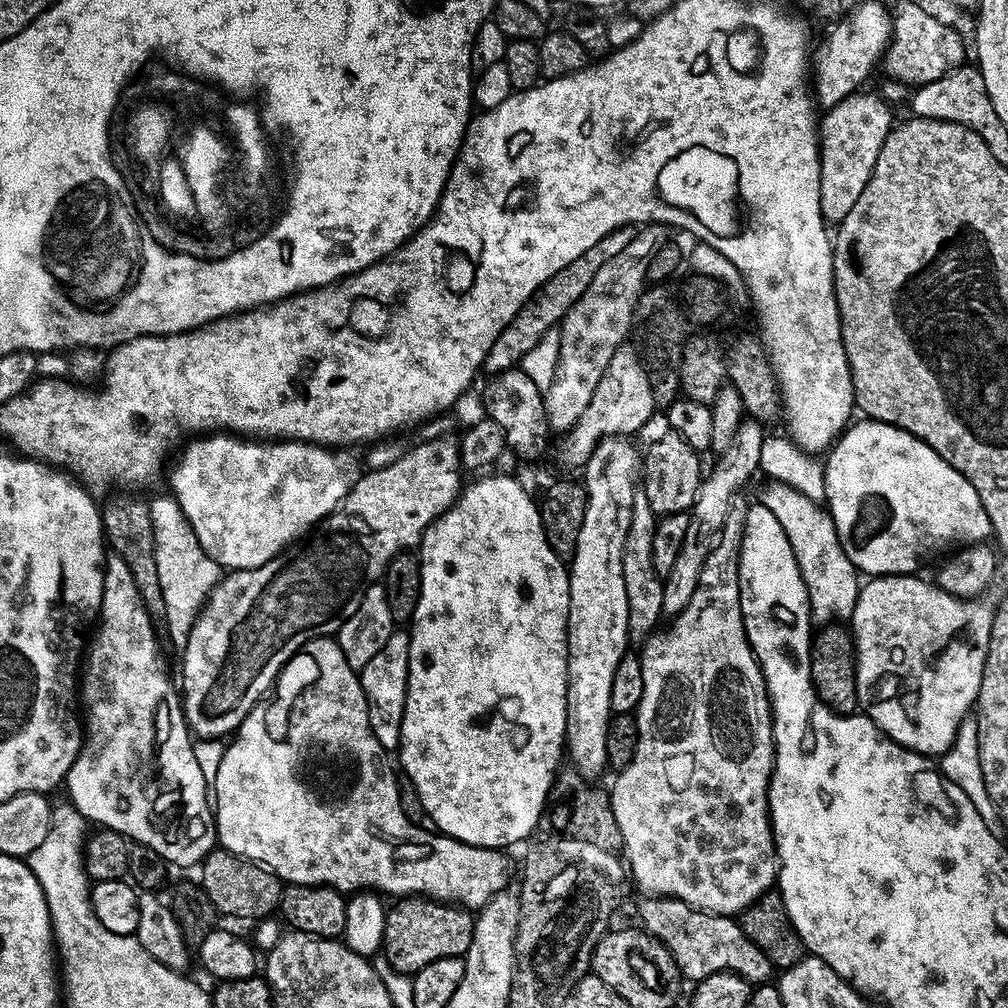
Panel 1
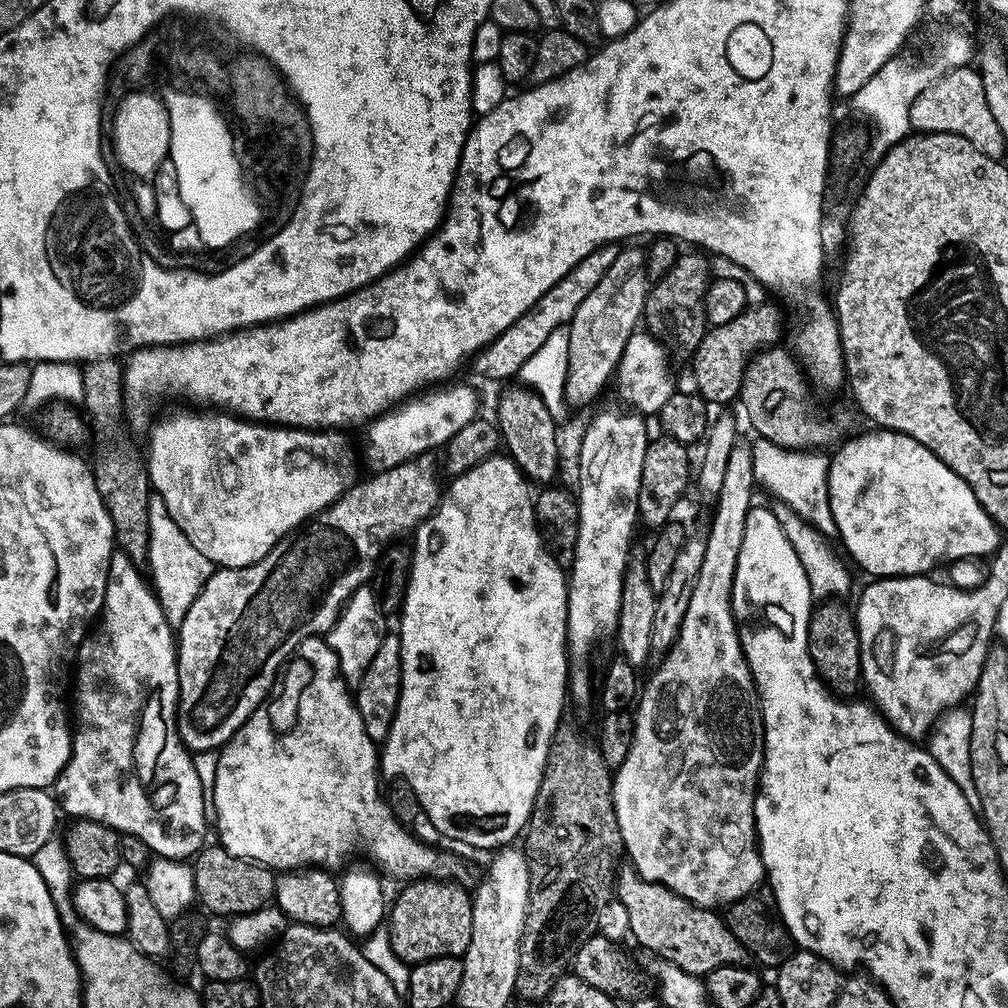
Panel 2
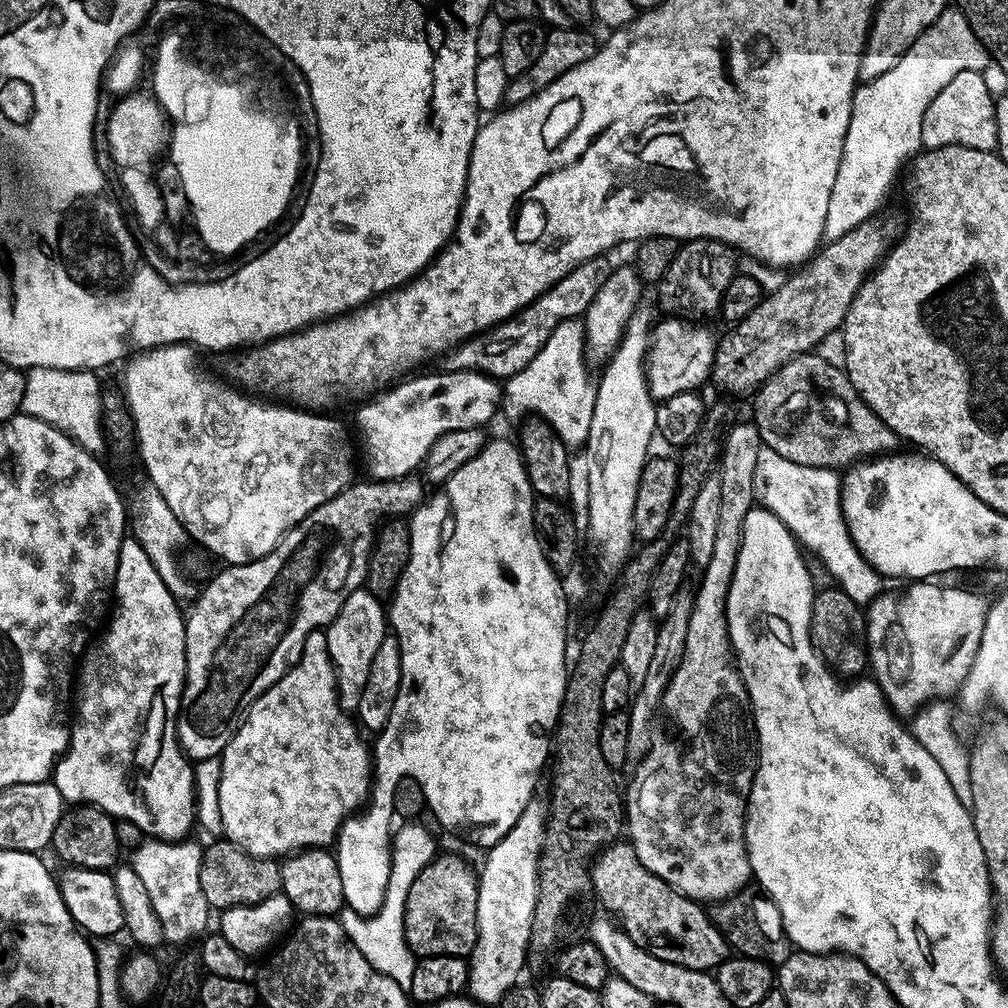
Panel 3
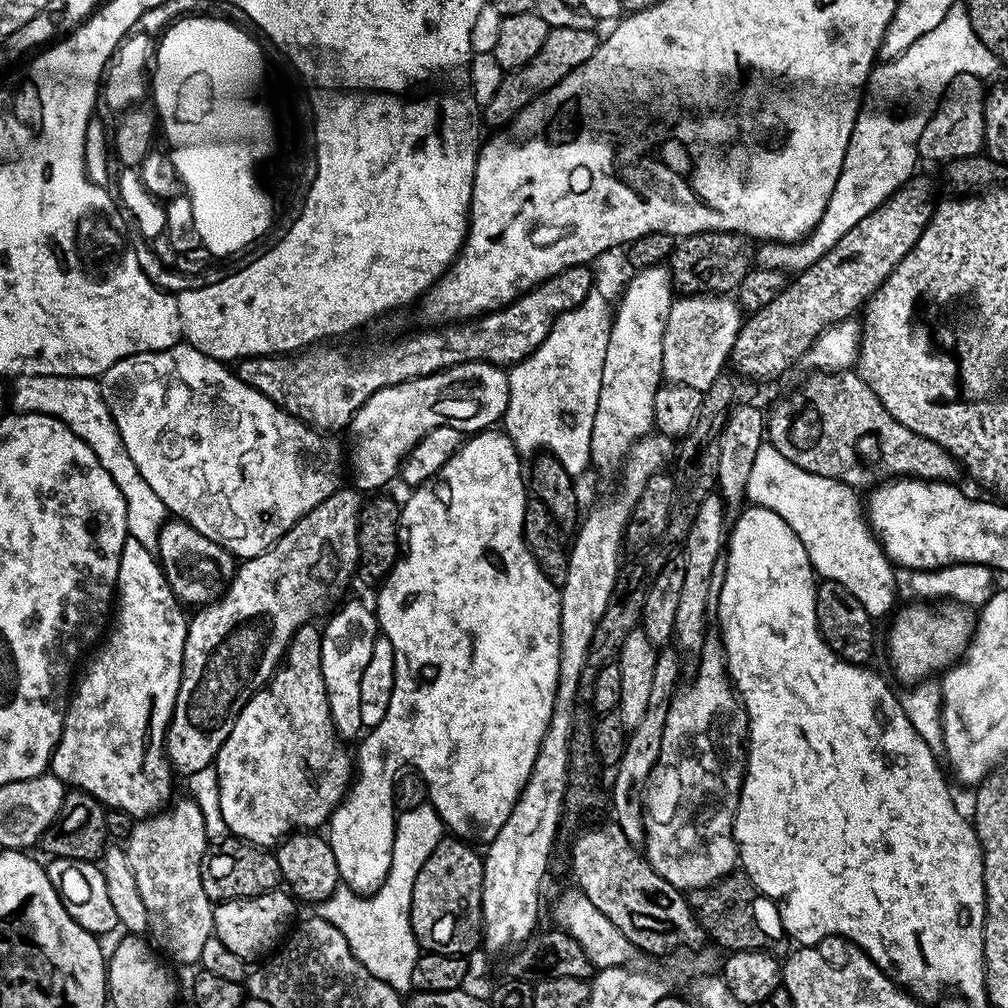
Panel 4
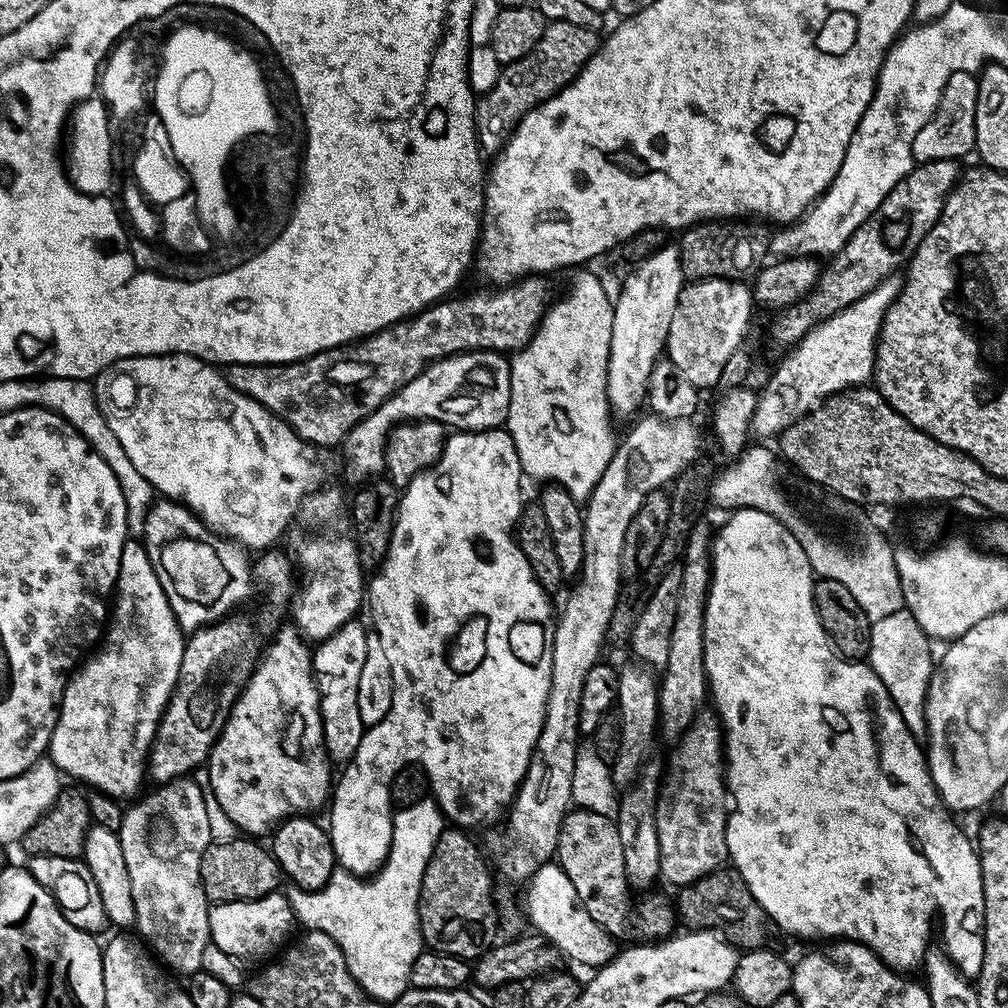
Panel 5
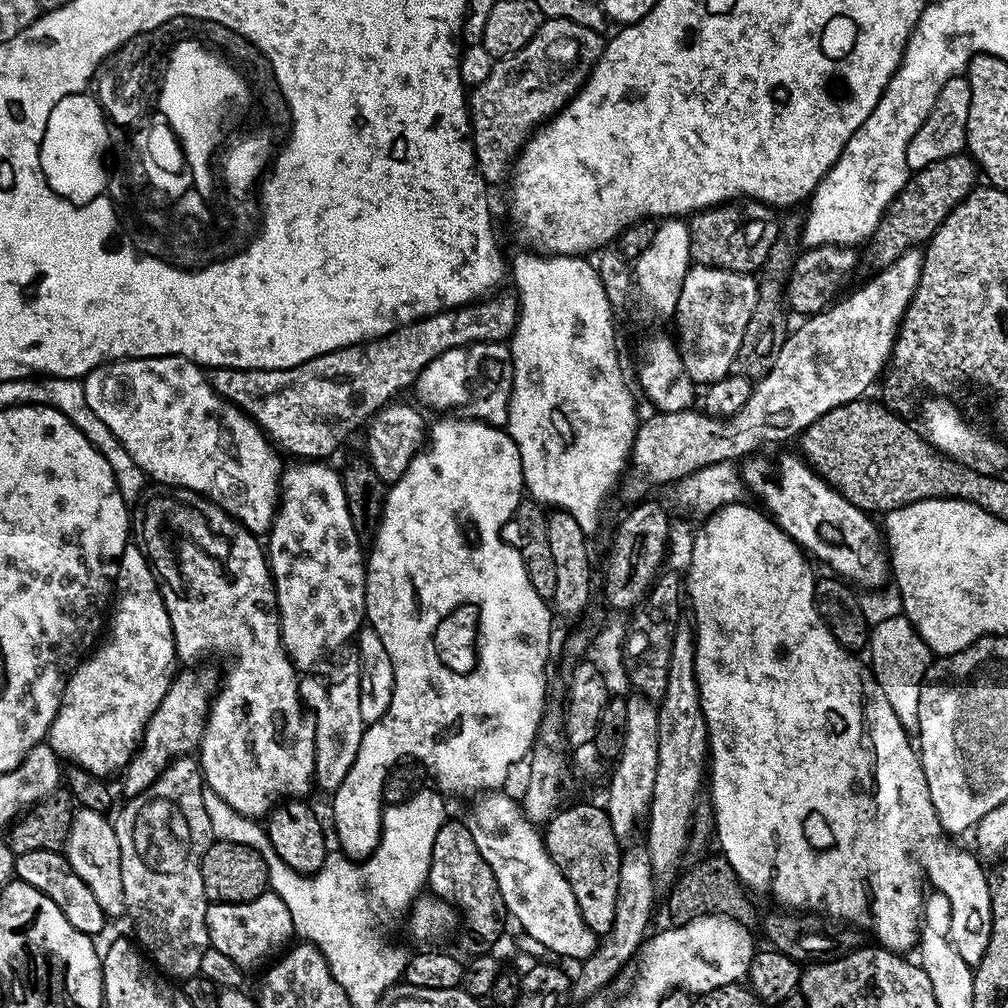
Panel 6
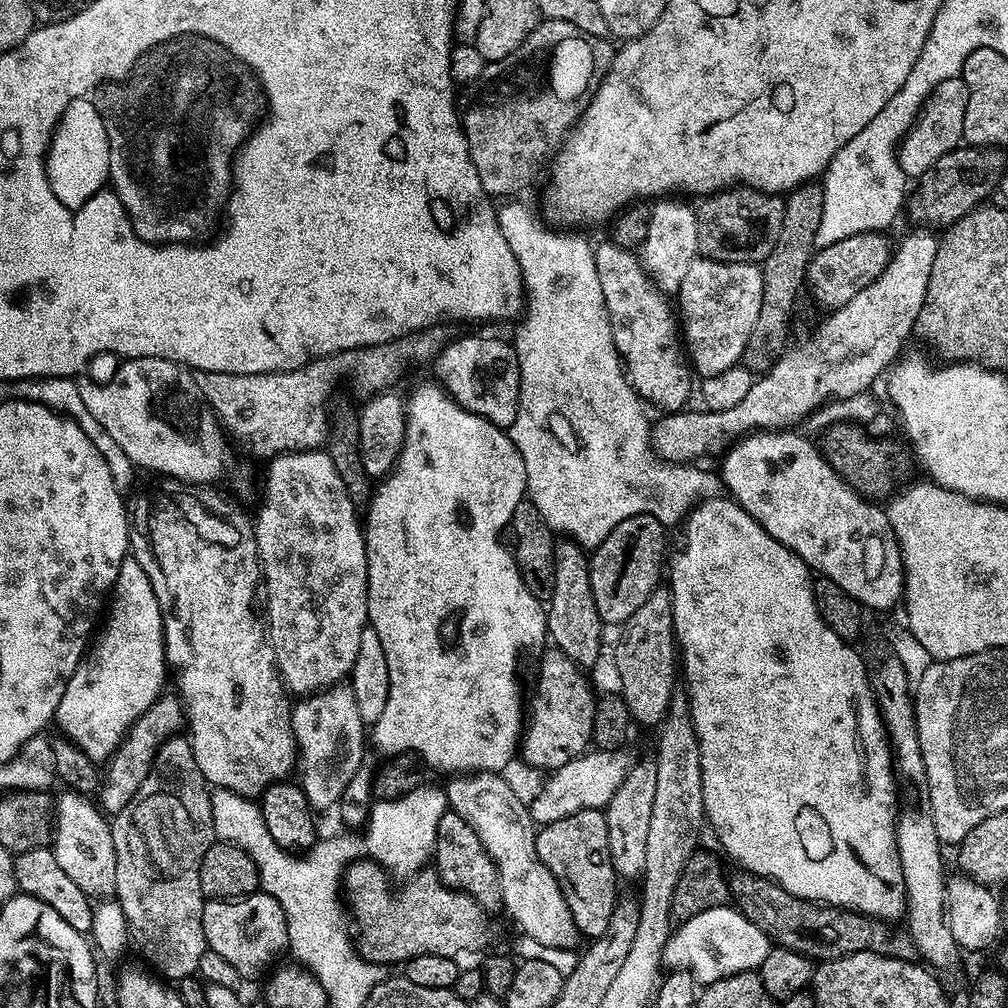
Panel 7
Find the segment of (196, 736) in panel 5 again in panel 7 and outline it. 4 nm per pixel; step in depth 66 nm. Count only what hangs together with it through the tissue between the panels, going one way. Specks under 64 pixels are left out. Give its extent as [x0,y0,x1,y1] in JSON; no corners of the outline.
[98,695,186,814]

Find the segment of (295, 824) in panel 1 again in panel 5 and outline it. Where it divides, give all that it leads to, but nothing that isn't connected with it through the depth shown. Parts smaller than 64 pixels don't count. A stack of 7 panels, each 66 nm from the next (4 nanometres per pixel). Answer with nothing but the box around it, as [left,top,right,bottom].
[206,627,334,834]

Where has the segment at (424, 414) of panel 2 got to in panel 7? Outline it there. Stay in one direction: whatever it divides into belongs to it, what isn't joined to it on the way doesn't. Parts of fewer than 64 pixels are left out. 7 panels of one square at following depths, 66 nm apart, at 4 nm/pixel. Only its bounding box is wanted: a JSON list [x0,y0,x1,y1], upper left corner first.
[435,336,520,429]

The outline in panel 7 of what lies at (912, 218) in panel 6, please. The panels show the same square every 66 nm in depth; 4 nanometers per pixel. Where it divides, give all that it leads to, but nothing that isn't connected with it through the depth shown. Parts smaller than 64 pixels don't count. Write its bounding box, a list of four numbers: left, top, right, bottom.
[906,146,1005,226]

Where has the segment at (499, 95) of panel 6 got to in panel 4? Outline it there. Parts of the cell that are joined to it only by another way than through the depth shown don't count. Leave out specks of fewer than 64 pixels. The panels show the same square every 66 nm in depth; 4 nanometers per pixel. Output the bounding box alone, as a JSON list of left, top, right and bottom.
[483,29,598,130]

